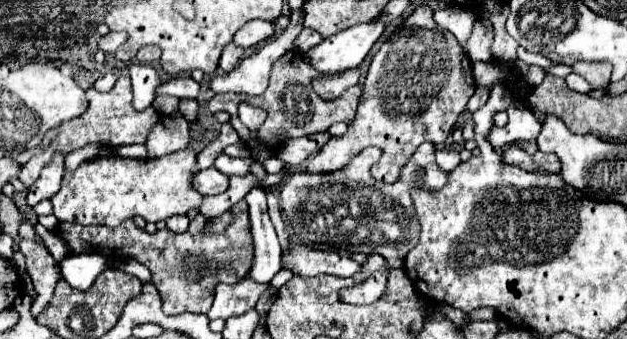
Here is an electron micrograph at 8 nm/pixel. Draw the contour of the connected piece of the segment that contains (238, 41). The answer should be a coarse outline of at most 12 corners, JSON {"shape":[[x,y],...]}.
{"shape":[[250,20],[236,34],[240,48],[256,46],[276,32],[268,20]]}

